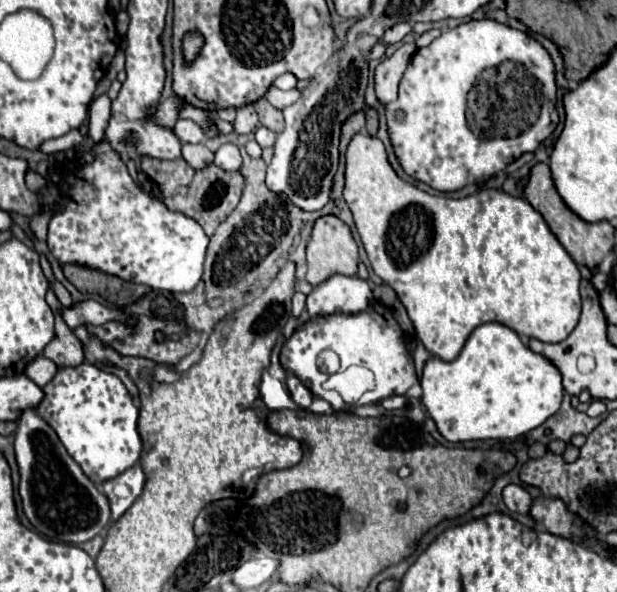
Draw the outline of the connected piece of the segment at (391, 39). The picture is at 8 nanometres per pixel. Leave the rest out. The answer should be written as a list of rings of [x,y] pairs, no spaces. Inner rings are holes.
[[[399,23],[399,25],[395,25],[395,27],[391,27],[387,33],[385,33],[385,43],[389,43],[389,45],[395,45],[395,43],[399,43],[405,35],[409,35],[411,33],[411,25],[409,23]]]

